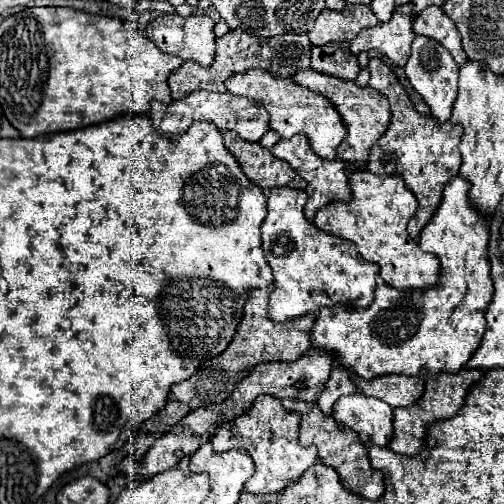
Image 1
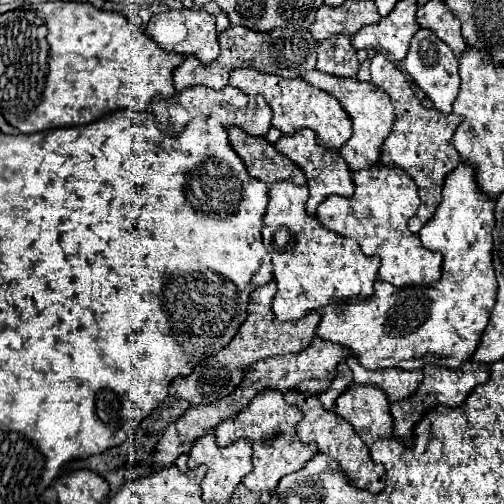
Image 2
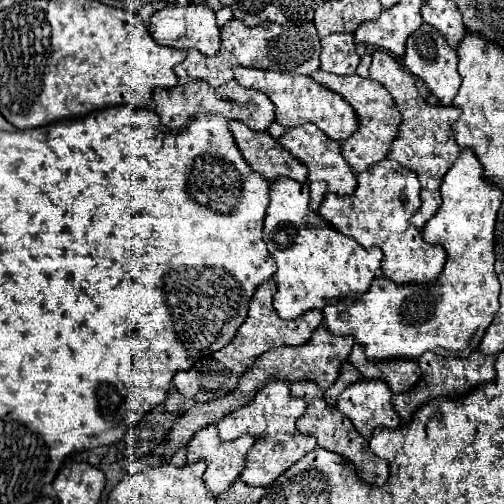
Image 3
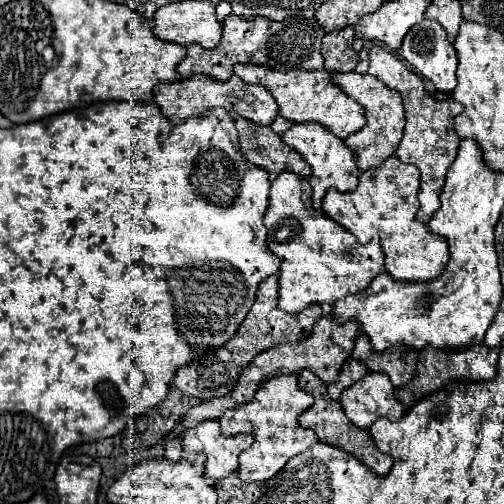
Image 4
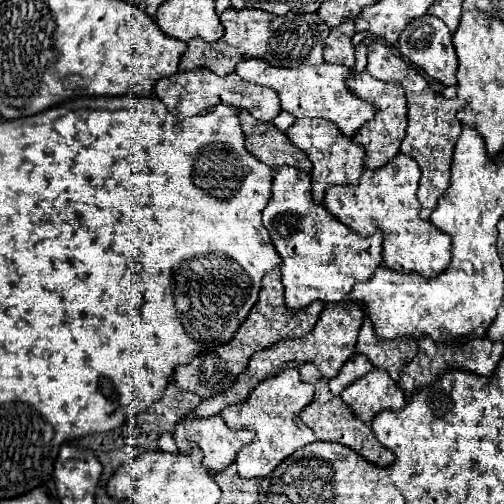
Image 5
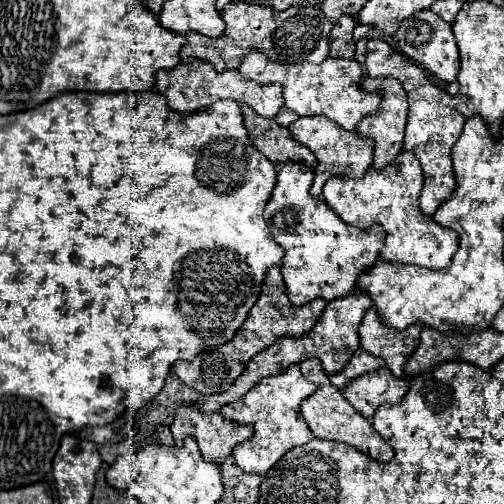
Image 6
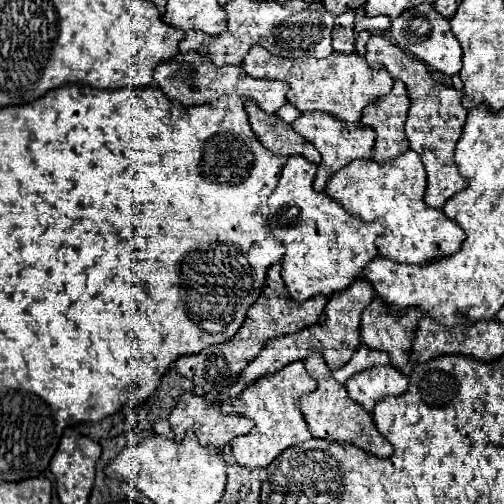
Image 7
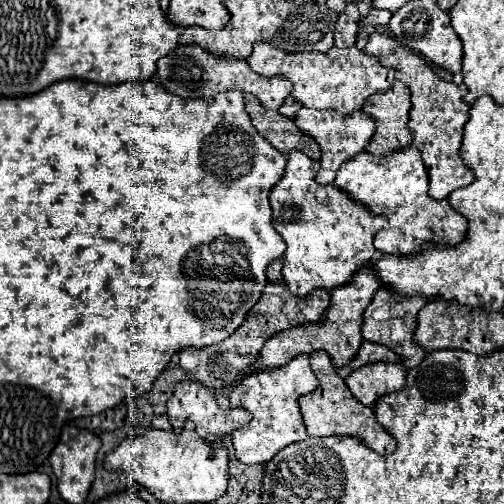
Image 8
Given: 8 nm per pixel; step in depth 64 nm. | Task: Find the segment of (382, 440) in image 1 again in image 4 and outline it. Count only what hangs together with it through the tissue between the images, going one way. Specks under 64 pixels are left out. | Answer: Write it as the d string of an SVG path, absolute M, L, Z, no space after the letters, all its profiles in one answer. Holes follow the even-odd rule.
M376 372L366 374L362 380L352 384L350 388L346 388L340 394L340 406L344 406L344 412L352 420L352 424L356 428L360 428L360 430L366 430L366 432L378 418L388 418L388 420L396 422L396 420L400 420L404 416L404 406L396 400L394 386L390 384L388 376L376 374Z

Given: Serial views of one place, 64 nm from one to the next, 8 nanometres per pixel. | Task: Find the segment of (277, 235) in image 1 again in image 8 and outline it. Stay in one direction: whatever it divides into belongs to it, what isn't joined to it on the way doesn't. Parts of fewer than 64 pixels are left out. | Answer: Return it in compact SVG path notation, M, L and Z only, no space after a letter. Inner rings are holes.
M292 150L288 154L286 172L270 192L272 226L286 242L282 278L288 290L306 298L312 290L332 290L348 284L348 280L376 254L374 234L386 226L384 216L372 216L364 206L346 196L334 186L316 184L320 162L308 158L304 152Z

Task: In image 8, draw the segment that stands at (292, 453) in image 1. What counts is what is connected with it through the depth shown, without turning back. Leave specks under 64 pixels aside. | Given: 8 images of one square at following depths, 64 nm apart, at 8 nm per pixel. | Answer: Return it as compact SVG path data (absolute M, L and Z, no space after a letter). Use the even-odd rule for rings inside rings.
M302 354L280 368L254 372L246 380L240 380L226 394L222 392L220 396L228 398L230 408L244 408L252 414L252 422L232 434L236 458L242 464L266 464L288 444L306 440L308 434L304 428L304 420L300 416L298 398L312 392L316 386L318 380L310 370L310 358Z

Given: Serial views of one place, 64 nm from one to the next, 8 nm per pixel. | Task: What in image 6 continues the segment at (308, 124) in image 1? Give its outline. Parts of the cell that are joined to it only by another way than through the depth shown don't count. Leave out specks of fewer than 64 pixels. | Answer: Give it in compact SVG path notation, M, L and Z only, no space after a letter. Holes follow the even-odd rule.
M250 52L240 68L240 76L260 82L260 84L280 84L282 86L282 98L284 106L298 116L326 116L340 124L344 130L356 130L356 124L370 114L376 114L376 108L380 104L380 96L374 92L360 90L360 80L364 76L362 66L356 60L344 60L344 58L326 58L322 64L278 64L270 62L262 52Z

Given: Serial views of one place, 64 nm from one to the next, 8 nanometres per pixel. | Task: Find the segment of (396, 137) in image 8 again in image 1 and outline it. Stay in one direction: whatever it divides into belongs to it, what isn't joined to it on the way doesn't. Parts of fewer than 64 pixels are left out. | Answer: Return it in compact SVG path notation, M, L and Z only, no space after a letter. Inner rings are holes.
M312 68L304 70L304 72L296 72L292 76L292 80L304 88L310 88L322 96L326 96L332 106L338 110L346 130L348 130L348 136L344 138L344 142L338 146L338 158L344 160L344 162L350 162L358 168L364 168L366 166L366 160L368 160L368 152L370 152L370 146L376 144L376 140L380 140L380 136L386 132L388 124L390 124L390 108L388 108L388 100L374 92L374 88L366 86L358 86L356 82L348 82L348 80L340 80L340 78L334 78L334 76L326 76L326 74L320 74Z

